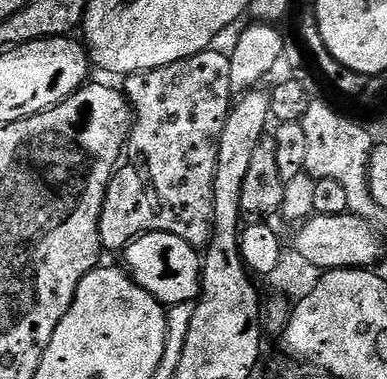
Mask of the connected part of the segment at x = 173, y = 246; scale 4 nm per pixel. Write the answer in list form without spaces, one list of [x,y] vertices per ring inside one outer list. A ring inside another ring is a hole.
[[[150,232],[133,238],[124,247],[122,257],[133,280],[165,307],[195,303],[202,293],[202,258],[197,247],[170,232]]]

